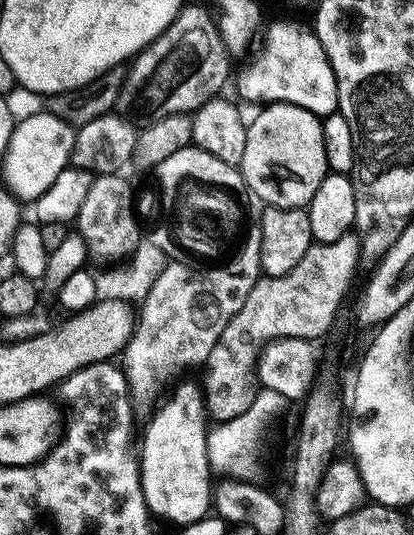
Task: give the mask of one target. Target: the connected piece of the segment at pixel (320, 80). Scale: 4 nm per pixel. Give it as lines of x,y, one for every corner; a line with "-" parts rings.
274,20
267,28
265,25
261,40
262,49
259,50
258,57
238,76
239,101
247,100
250,104
258,104
257,106
295,104
304,110
315,112
320,118
338,111
336,78
332,74
324,46
320,46
320,38
309,23

